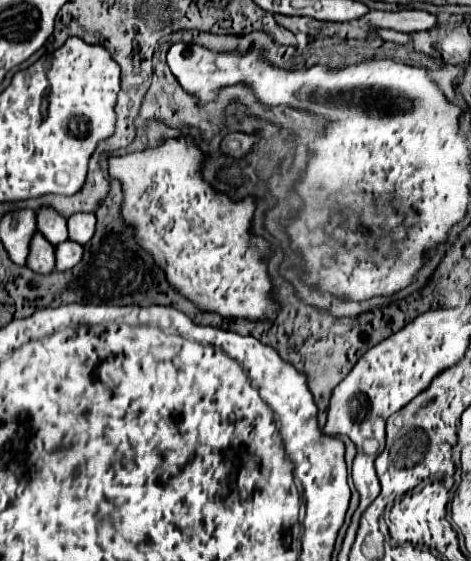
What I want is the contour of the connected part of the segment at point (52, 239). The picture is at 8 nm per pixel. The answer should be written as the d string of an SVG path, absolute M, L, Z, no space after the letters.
M50 206L36 210L36 228L38 228L38 232L44 234L44 238L50 244L60 244L62 240L68 240L66 218Z

